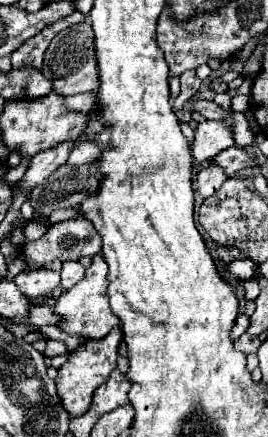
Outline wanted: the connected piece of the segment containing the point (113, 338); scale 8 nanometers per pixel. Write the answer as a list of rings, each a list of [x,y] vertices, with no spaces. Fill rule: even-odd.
[[[117,326],[103,340],[87,340],[75,352],[71,352],[67,362],[59,368],[59,374],[57,374],[57,380],[55,380],[57,394],[61,396],[61,406],[69,412],[71,418],[83,416],[89,410],[89,404],[91,404],[95,388],[99,384],[103,384],[109,378],[109,374],[113,372],[113,368],[117,366],[115,360],[117,360],[117,346],[121,342],[121,336],[123,336],[123,332]]]

